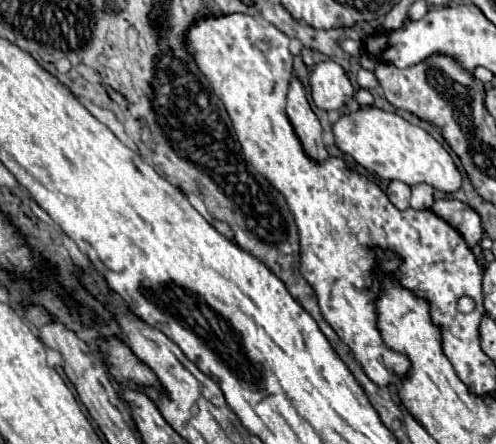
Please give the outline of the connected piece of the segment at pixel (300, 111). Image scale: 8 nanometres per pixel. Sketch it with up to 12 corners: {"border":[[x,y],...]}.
{"border":[[297,78],[289,84],[287,116],[315,164],[327,158],[321,124]]}

